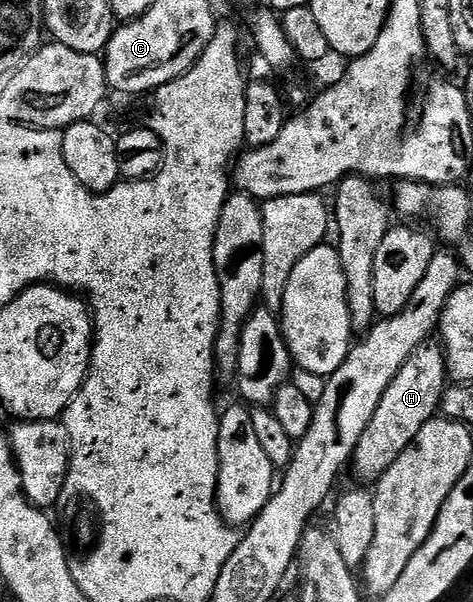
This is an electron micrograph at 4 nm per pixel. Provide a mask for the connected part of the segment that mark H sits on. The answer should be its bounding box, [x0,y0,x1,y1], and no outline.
[352,345,447,481]

